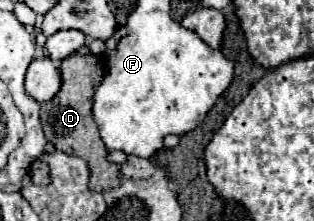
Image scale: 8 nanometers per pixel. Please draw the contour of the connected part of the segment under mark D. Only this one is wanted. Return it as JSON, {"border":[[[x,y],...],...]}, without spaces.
{"border":[[[71,54],[67,56],[61,66],[61,90],[49,100],[41,104],[41,126],[45,132],[45,138],[55,144],[57,150],[65,154],[79,156],[87,162],[91,174],[89,174],[89,188],[93,192],[107,192],[119,186],[119,166],[113,162],[107,162],[107,148],[99,136],[99,128],[91,116],[91,96],[95,92],[95,84],[103,78],[103,70],[93,54]]]}

